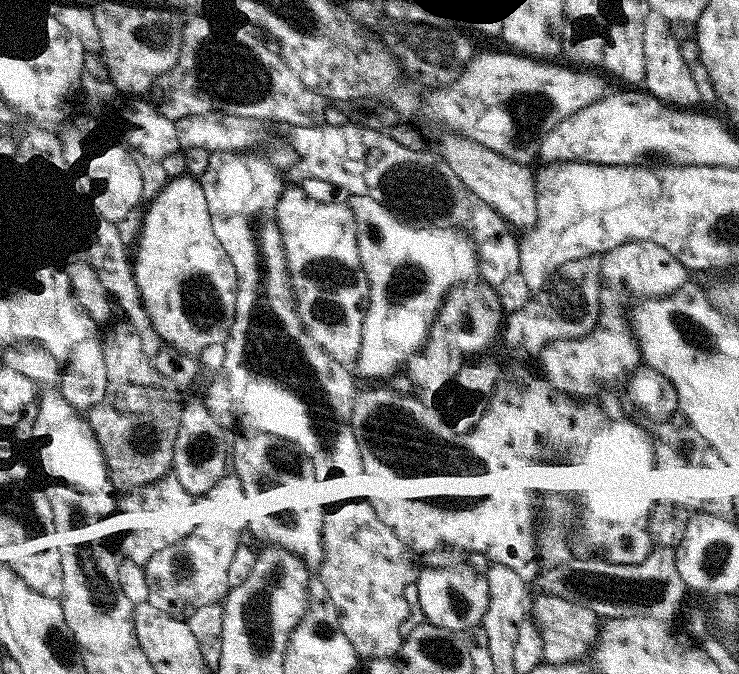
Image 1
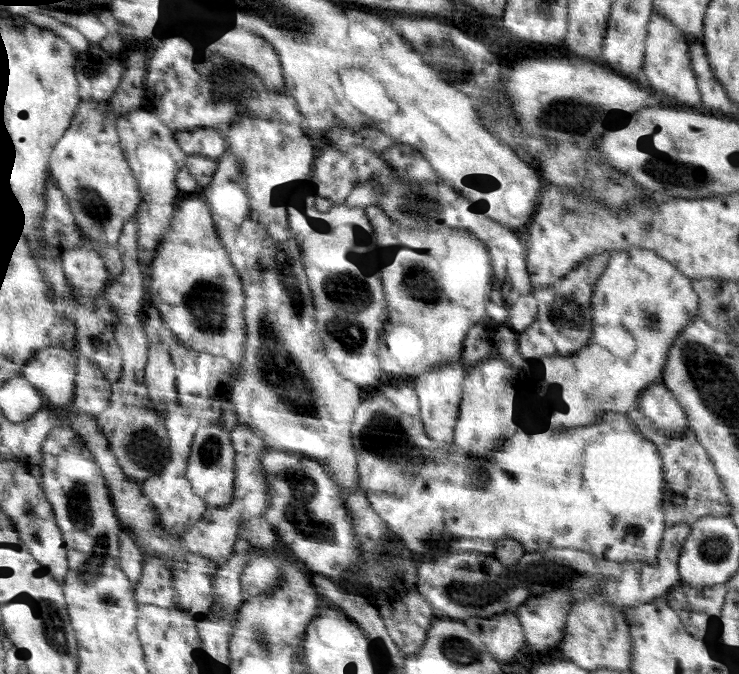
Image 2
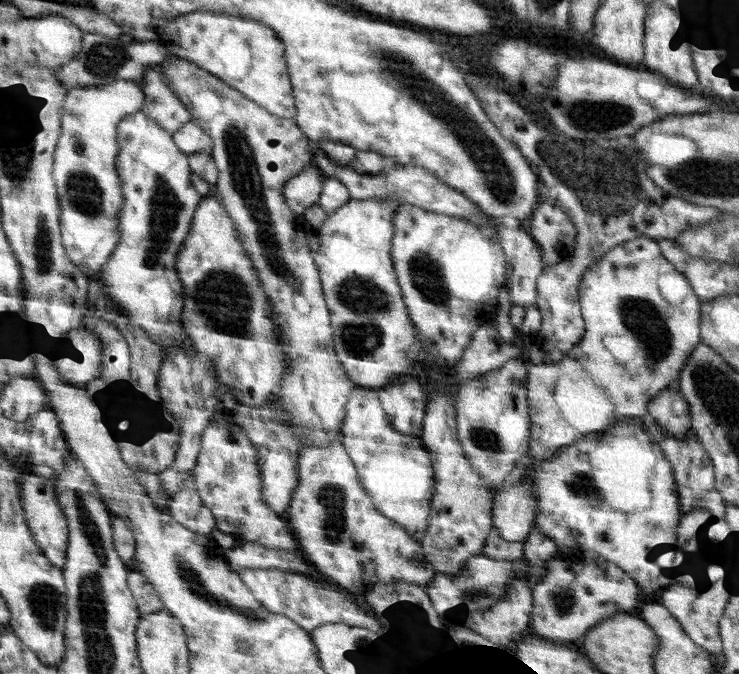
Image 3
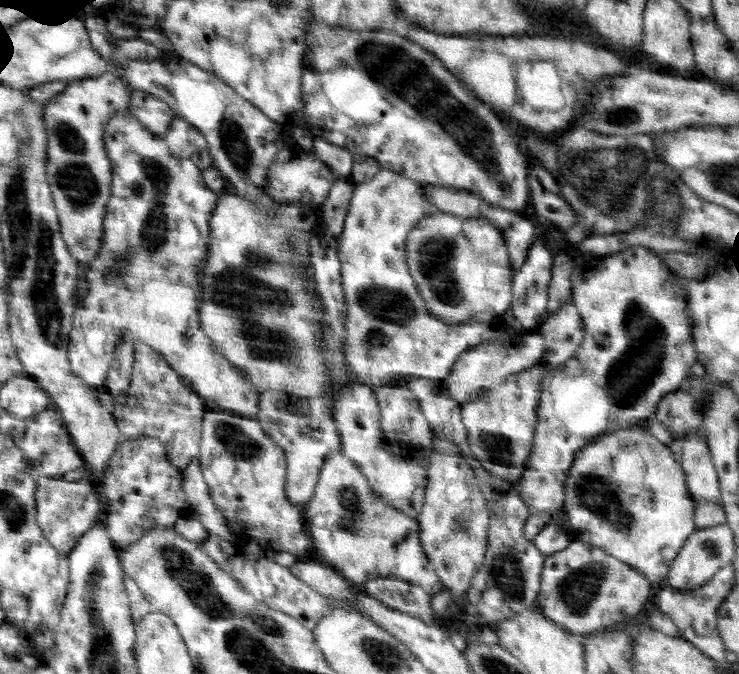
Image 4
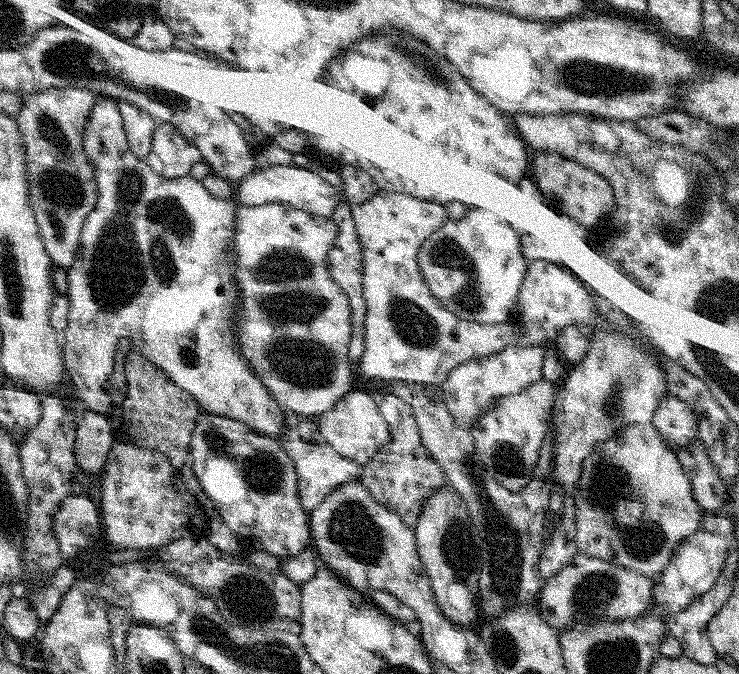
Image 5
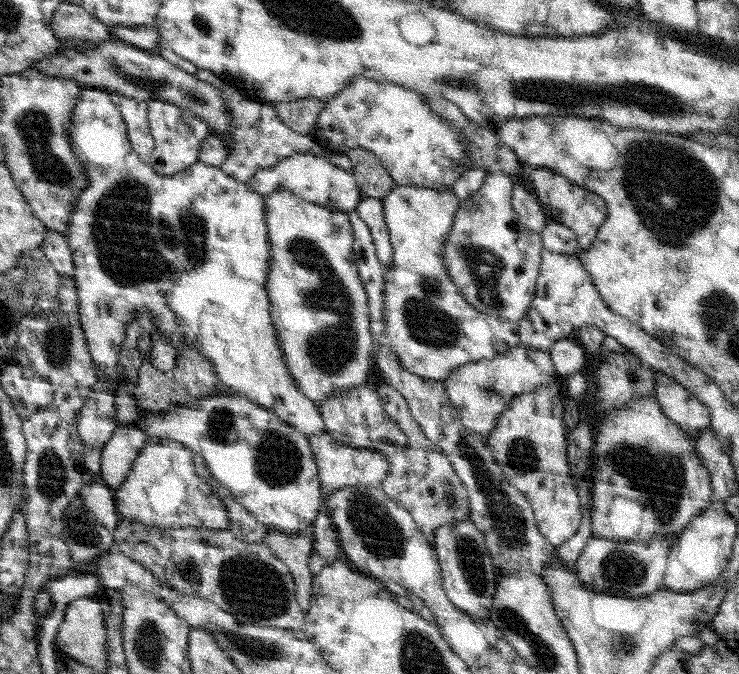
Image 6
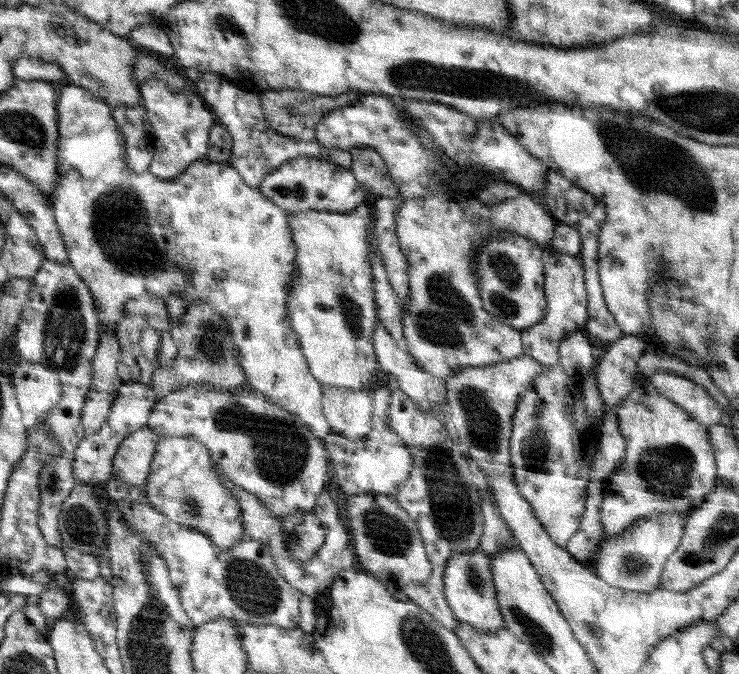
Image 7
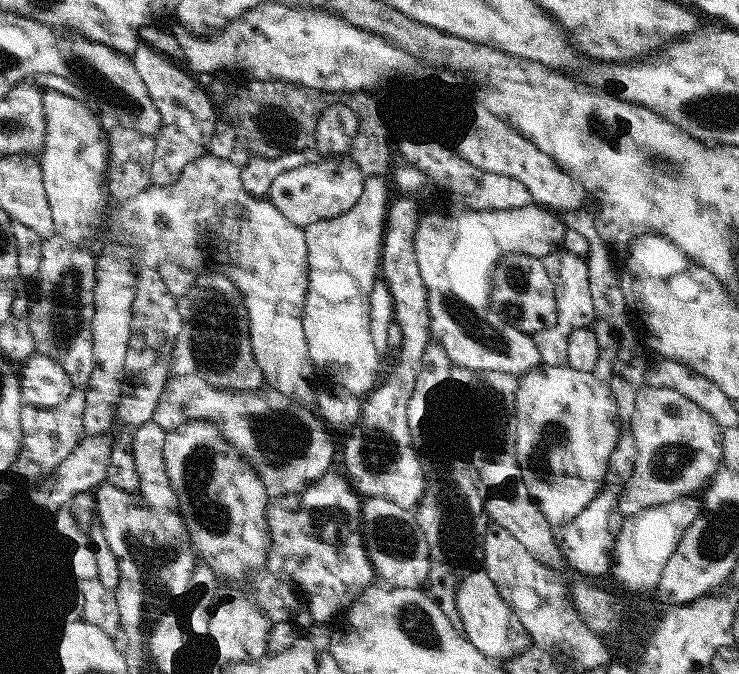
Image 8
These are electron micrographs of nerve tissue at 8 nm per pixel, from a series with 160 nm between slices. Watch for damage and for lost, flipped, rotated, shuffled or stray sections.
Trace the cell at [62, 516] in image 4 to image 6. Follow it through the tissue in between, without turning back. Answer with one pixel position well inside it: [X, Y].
[98, 499]

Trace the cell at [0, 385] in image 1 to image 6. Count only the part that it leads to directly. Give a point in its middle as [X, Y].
[31, 393]

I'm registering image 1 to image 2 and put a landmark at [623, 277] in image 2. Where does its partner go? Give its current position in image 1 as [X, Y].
[621, 258]

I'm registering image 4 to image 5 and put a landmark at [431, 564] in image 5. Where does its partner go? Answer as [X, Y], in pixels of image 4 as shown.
[438, 550]

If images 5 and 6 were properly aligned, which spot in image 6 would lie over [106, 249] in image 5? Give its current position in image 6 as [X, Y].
[114, 232]

